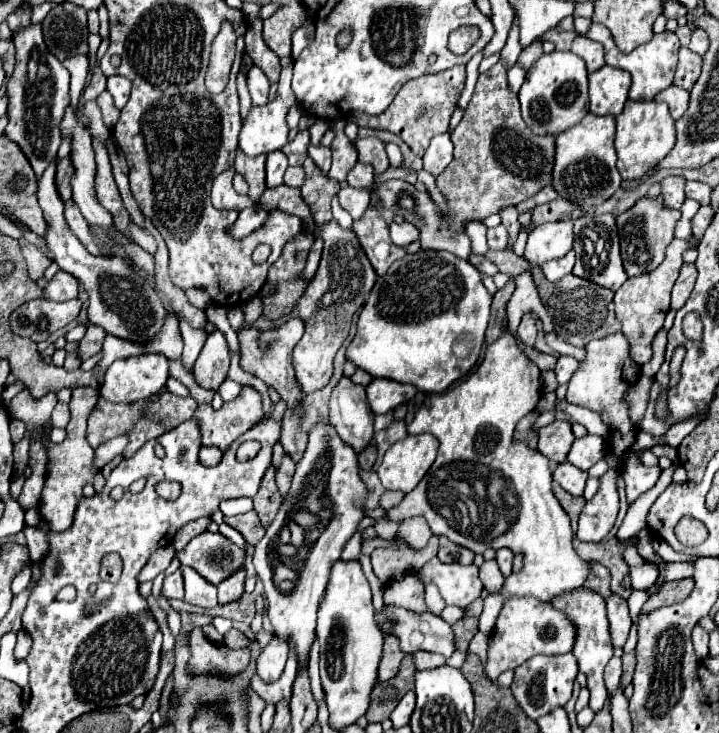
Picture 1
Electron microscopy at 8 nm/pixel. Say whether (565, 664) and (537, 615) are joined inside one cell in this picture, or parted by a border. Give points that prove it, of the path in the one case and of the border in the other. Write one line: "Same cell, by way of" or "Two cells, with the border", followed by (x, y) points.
Two cells, with the border (514, 670), (536, 655), (554, 656), (572, 652)

